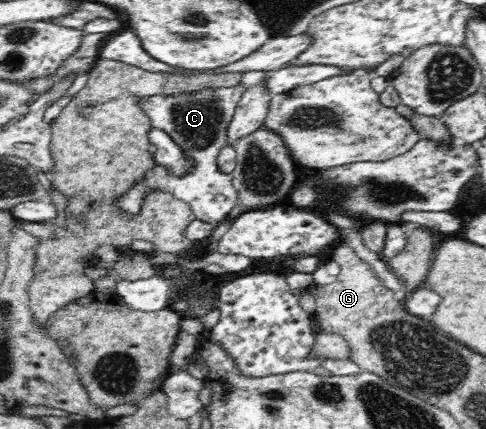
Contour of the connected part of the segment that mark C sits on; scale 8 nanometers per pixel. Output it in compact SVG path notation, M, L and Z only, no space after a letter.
M241 84L231 88L203 88L199 92L185 92L163 96L147 96L139 100L141 109L145 111L152 126L169 134L173 141L191 158L193 166L183 176L171 176L164 166L155 164L149 168L145 178L135 182L125 194L115 198L115 205L123 213L134 215L140 211L141 205L151 191L163 191L186 202L197 219L212 224L214 228L227 218L238 199L236 188L233 188L232 176L220 171L217 164L220 150L226 146L227 130L234 116L234 110L243 94Z

